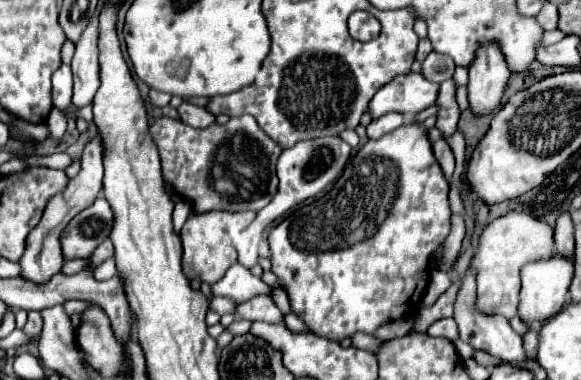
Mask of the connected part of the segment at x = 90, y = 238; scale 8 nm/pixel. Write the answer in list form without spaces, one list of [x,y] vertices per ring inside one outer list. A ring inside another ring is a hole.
[[[99,197],[91,207],[75,215],[67,229],[61,233],[63,257],[91,257],[93,251],[111,235],[111,229],[113,209],[105,197]]]

